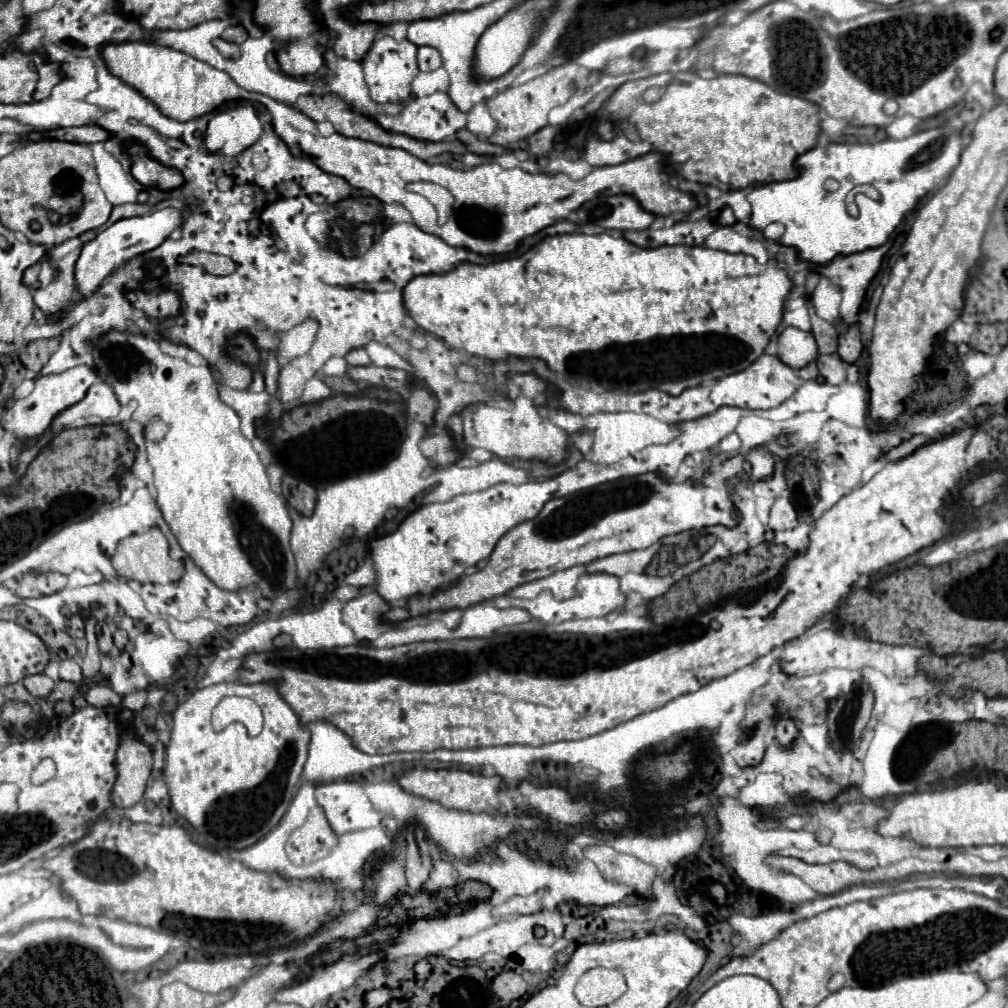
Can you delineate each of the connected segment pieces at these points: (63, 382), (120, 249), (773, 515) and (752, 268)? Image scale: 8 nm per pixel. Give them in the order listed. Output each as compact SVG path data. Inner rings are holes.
M80 364L76 368L70 368L62 374L50 374L50 376L40 376L36 378L36 386L32 390L30 396L26 396L24 400L18 400L18 402L8 402L8 414L4 416L2 424L12 430L12 434L16 438L36 438L40 436L52 422L52 418L72 406L74 402L82 400L86 396L86 390L96 382L96 370L92 366L86 366L86 364Z
M162 208L162 210L156 210L152 214L122 218L118 222L114 222L110 228L102 230L94 240L90 240L88 244L82 246L80 258L74 266L74 282L76 282L76 290L78 290L80 300L90 296L94 290L98 290L100 284L104 282L104 278L110 276L124 262L158 248L176 228L182 226L182 222L184 222L184 212L182 210Z
M778 498L772 506L770 512L770 520L768 526L776 532L776 530L790 530L798 526L798 514L794 510L794 506L790 504L788 498Z
M560 234L560 236L548 236L544 238L540 244L536 244L532 250L528 250L526 254L518 256L518 258L508 258L508 260L500 260L500 262L492 262L488 266L474 266L474 264L458 264L452 272L446 272L446 274L428 274L428 276L416 276L408 282L408 286L404 288L404 306L408 310L408 314L416 320L418 328L424 330L424 332L430 332L442 340L446 340L448 346L456 348L456 350L464 350L468 354L476 354L480 358L486 358L486 360L504 360L506 354L512 354L512 356L520 356L520 358L542 358L548 362L548 368L554 370L560 378L574 378L574 380L584 380L584 382L590 382L590 384L596 384L596 386L610 386L610 390L622 390L622 392L642 392L642 390L648 390L648 388L656 388L656 390L664 390L672 396L678 396L684 388L690 388L690 386L698 386L702 380L718 380L722 376L728 376L732 372L740 372L744 370L746 366L750 366L766 348L766 344L770 342L770 336L774 334L774 330L778 328L780 320L782 320L782 302L784 298L788 296L792 288L792 282L788 280L786 272L776 268L776 262L770 260L766 264L758 264L754 260L754 256L746 256L746 254L730 254L730 252L722 252L722 250L712 250L712 248L704 248L704 246L676 246L676 248L668 248L668 246L660 246L660 248L640 248L624 238L614 238L610 234Z

